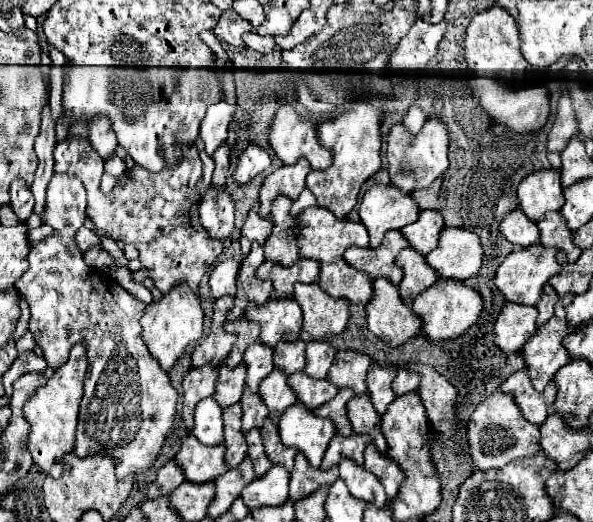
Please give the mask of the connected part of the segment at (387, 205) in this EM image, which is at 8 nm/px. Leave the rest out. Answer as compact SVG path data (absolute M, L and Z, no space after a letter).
M372 186L362 198L358 214L360 214L360 222L366 226L370 234L370 248L378 248L388 230L400 230L402 226L418 220L418 206L414 204L412 196L398 192L398 188L394 186Z

